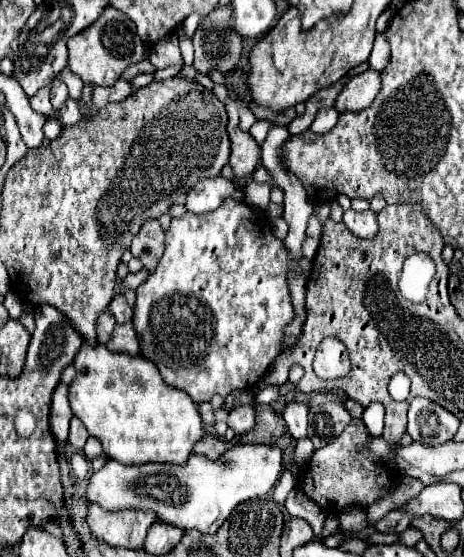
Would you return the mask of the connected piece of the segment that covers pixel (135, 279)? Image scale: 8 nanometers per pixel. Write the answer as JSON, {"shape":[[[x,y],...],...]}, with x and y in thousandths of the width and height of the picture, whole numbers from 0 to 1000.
{"shape":[[[304,483],[304,487],[291,490],[291,494],[274,494],[265,504],[252,508],[244,530],[248,530],[248,533],[252,533],[252,530],[269,530],[269,519],[287,519],[287,522],[291,522],[295,512],[313,501],[313,494],[321,494],[321,487],[313,487],[313,483]]]}

